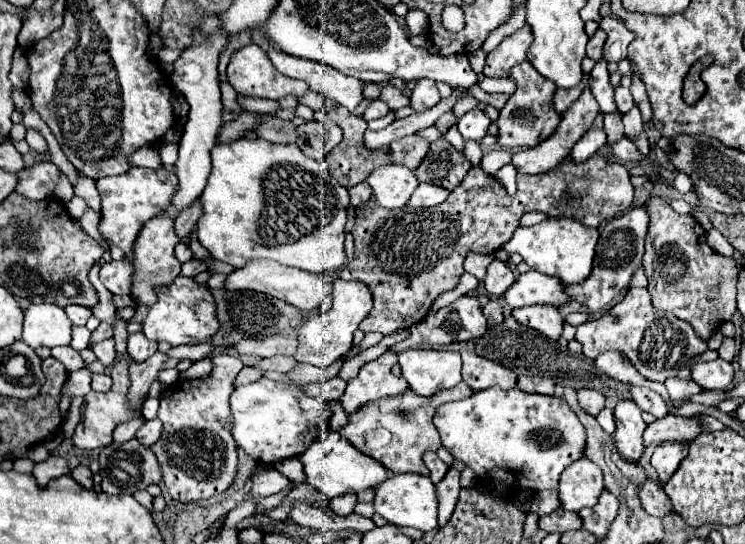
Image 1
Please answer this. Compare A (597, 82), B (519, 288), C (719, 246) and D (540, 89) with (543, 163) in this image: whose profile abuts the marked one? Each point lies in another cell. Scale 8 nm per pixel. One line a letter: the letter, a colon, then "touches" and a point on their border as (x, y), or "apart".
A: touches (593, 95)
B: apart
C: apart
D: touches (546, 137)

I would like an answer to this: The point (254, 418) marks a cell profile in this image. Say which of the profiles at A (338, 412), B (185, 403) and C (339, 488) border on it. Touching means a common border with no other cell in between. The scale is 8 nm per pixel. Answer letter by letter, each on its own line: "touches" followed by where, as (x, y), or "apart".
A: touches (331, 414)
B: touches (231, 419)
C: touches (312, 442)

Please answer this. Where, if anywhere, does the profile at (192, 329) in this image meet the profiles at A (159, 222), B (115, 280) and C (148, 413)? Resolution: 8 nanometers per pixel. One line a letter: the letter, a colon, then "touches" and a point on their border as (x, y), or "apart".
A: touches (162, 287)
B: apart
C: apart

